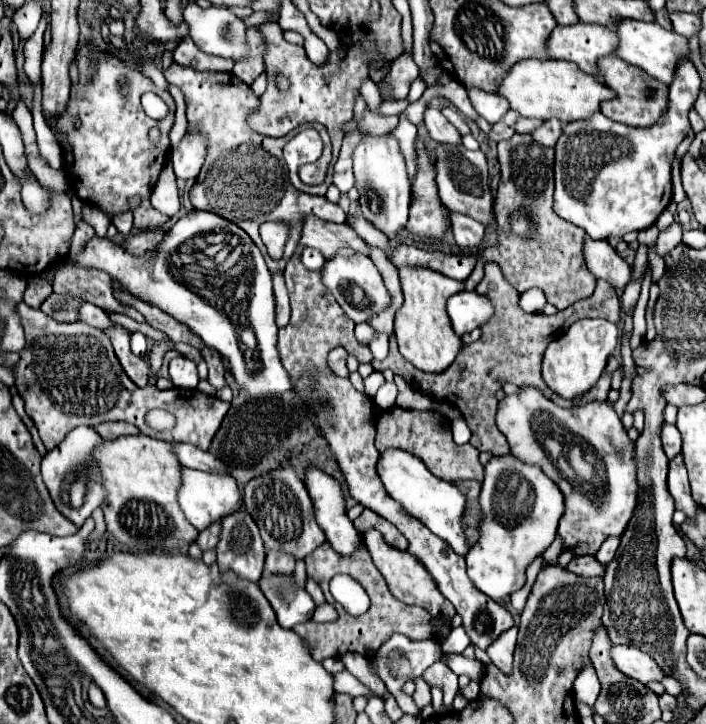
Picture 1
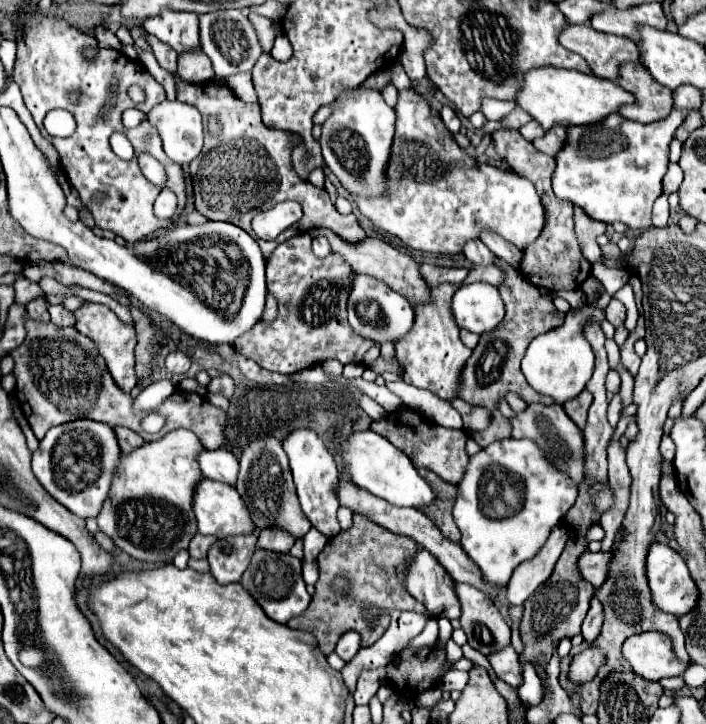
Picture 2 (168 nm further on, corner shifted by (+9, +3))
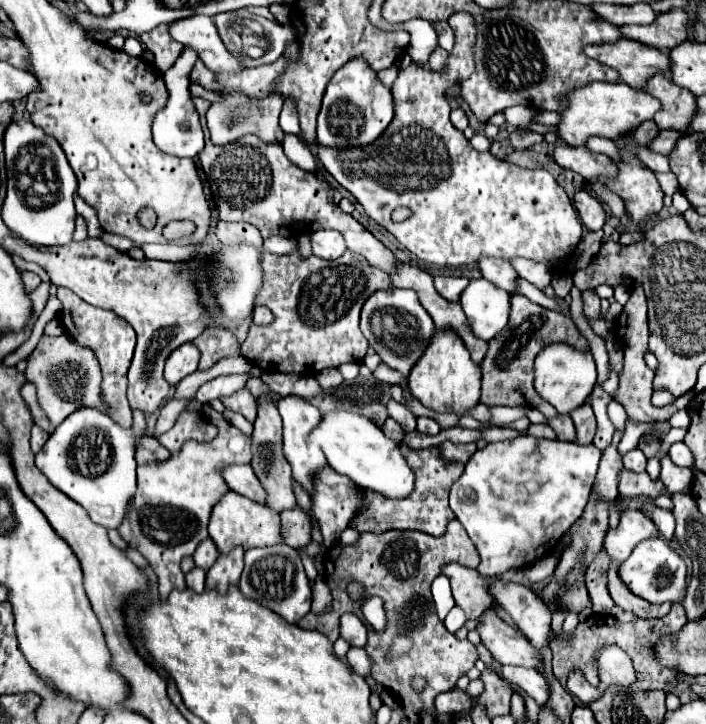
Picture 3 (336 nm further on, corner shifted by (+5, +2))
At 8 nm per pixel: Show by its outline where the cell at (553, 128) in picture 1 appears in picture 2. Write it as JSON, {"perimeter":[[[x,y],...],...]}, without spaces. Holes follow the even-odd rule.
{"perimeter":[[[556,126],[556,128],[548,130],[546,136],[536,138],[532,144],[534,144],[540,152],[556,158],[556,154],[560,152],[560,148],[564,148],[564,140],[566,140],[566,128],[564,128],[564,126]]]}

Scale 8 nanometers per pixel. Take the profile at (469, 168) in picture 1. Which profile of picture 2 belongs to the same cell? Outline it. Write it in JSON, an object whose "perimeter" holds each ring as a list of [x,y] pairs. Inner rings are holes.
{"perimeter":[[[484,232],[484,234],[482,234],[482,242],[484,242],[500,260],[504,260],[506,264],[512,264],[512,266],[518,270],[520,260],[522,260],[522,252],[520,252],[514,244],[506,242],[506,240],[500,238],[500,236],[494,236],[492,232]]]}

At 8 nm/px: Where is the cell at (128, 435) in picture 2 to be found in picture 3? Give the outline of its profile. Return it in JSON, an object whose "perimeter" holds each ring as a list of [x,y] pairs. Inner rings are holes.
{"perimeter":[[[142,435],[136,447],[136,463],[144,465],[144,463],[152,463],[152,461],[164,461],[170,457],[170,451],[164,449],[154,437],[150,435]]]}

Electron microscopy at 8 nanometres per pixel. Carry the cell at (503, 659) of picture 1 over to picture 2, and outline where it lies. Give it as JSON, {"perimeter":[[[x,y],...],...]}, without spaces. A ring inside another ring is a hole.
{"perimeter":[[[512,646],[490,654],[488,660],[490,660],[498,678],[502,678],[506,684],[510,684],[514,688],[522,686],[522,664],[520,664],[518,654],[514,652]]]}

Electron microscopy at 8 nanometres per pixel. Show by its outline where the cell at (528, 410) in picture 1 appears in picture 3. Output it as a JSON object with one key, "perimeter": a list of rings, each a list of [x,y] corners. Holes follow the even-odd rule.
{"perimeter":[[[556,415],[554,419],[548,419],[546,423],[556,431],[558,441],[570,441],[570,443],[576,441],[576,429],[570,415]]]}

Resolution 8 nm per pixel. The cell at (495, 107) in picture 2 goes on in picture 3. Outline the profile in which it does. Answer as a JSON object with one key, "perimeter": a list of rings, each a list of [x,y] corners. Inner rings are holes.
{"perimeter":[[[510,107],[504,111],[504,117],[506,117],[506,123],[516,127],[516,125],[532,123],[532,113],[536,113],[536,111],[530,111],[528,107]]]}

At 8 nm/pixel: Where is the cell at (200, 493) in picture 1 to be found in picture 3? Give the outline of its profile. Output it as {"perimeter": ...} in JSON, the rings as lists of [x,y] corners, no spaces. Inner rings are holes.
{"perimeter":[[[228,491],[212,509],[208,533],[220,553],[228,553],[236,545],[242,545],[244,549],[250,547],[268,547],[282,543],[280,541],[280,515],[272,513],[272,509],[264,509],[264,505],[250,501],[248,497],[242,497],[234,491]]]}

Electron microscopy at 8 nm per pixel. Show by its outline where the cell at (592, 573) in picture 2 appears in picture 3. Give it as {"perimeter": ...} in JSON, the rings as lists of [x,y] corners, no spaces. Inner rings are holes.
{"perimeter":[[[610,563],[610,569],[608,569],[608,591],[618,607],[622,607],[624,611],[632,611],[638,617],[664,617],[670,611],[670,603],[654,605],[634,593],[630,593],[618,575],[616,563]]]}

